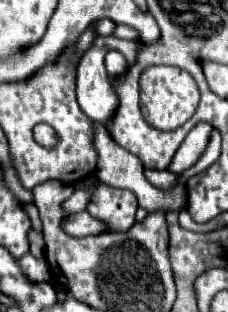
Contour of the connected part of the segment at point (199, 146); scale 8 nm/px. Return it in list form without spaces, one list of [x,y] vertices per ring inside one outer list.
[[[207,122],[197,124],[187,138],[183,140],[183,144],[179,146],[175,158],[171,160],[171,166],[167,168],[173,174],[181,174],[183,170],[187,170],[191,166],[191,162],[197,162],[197,156],[201,154],[201,150],[205,150],[205,142],[209,142],[209,134],[211,134],[211,126]]]

